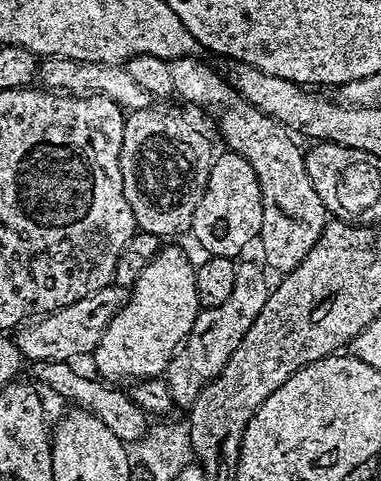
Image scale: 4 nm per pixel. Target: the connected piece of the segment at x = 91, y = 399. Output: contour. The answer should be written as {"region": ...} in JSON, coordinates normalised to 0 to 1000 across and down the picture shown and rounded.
{"region":[[[134,748],[129,753],[84,755],[84,788],[110,805],[129,805],[155,823],[202,836],[205,846],[220,854],[244,857],[249,865],[265,869],[276,886],[304,902],[307,911],[331,923],[362,921],[391,892],[388,863],[370,852],[344,823],[331,813],[312,813],[304,805],[286,800],[278,792],[257,784],[218,782],[184,751]]]}

